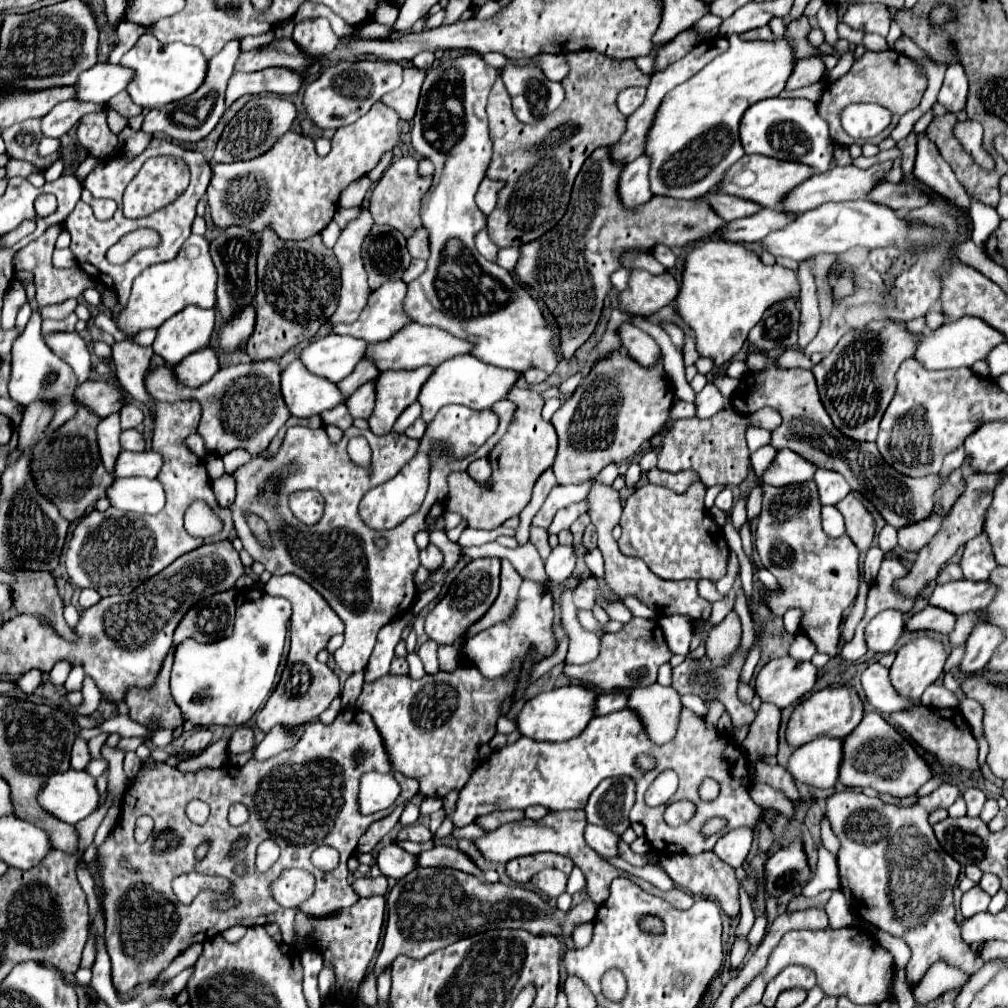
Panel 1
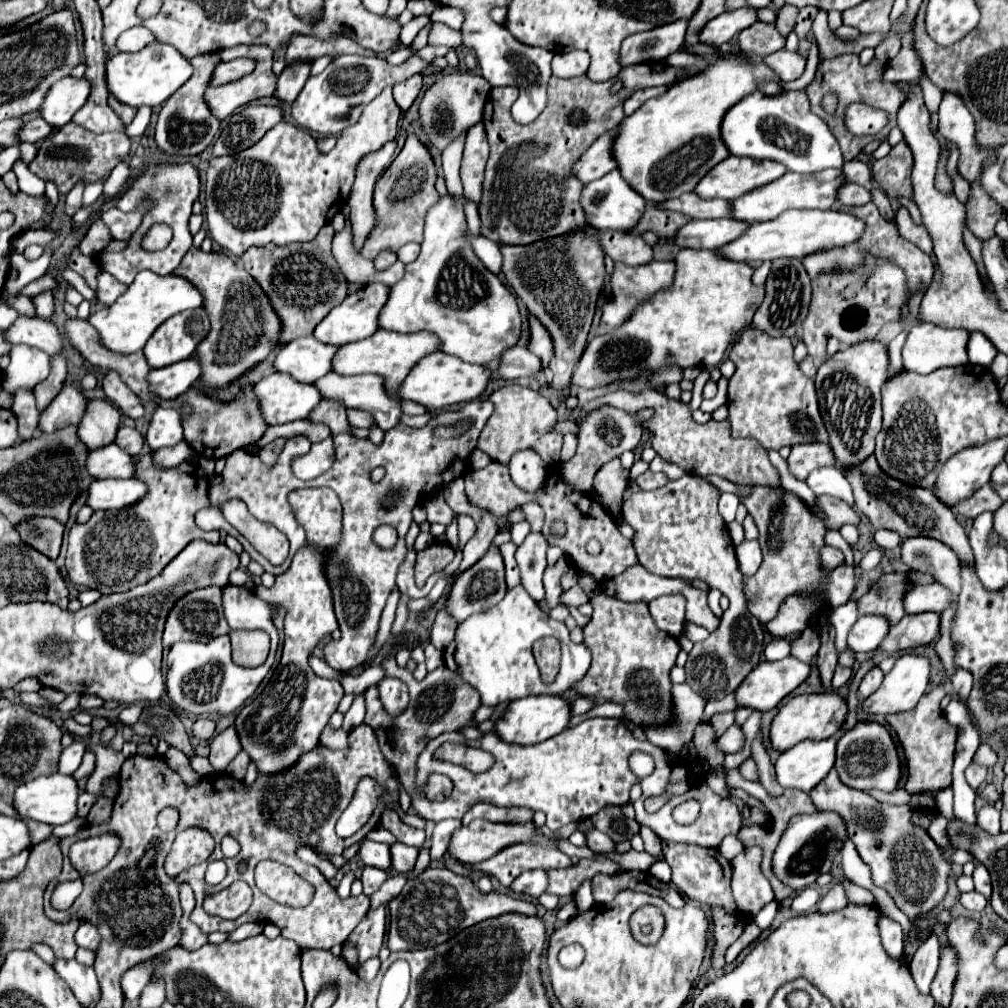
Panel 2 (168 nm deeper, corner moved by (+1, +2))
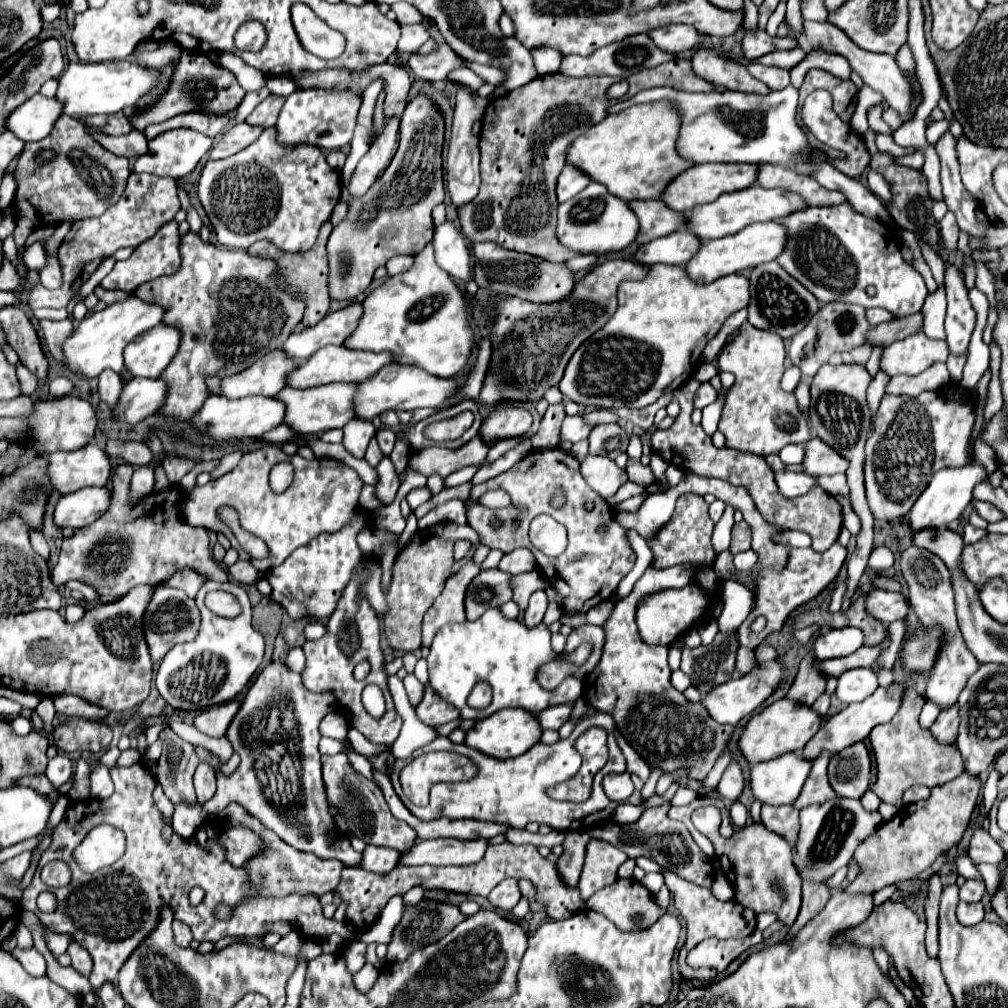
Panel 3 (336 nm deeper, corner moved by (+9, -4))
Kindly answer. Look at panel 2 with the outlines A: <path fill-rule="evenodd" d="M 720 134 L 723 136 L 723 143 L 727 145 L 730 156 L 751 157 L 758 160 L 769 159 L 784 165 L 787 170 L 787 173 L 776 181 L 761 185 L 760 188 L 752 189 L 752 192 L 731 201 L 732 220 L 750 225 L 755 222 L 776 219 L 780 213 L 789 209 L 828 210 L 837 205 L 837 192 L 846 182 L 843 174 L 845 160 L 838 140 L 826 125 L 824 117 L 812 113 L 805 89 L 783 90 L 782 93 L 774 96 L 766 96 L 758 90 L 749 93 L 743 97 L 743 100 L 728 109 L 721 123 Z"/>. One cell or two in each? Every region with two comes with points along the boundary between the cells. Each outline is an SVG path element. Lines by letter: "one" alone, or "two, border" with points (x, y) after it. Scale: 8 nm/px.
A: two, border (787, 171), (808, 173), (835, 168), (842, 172)

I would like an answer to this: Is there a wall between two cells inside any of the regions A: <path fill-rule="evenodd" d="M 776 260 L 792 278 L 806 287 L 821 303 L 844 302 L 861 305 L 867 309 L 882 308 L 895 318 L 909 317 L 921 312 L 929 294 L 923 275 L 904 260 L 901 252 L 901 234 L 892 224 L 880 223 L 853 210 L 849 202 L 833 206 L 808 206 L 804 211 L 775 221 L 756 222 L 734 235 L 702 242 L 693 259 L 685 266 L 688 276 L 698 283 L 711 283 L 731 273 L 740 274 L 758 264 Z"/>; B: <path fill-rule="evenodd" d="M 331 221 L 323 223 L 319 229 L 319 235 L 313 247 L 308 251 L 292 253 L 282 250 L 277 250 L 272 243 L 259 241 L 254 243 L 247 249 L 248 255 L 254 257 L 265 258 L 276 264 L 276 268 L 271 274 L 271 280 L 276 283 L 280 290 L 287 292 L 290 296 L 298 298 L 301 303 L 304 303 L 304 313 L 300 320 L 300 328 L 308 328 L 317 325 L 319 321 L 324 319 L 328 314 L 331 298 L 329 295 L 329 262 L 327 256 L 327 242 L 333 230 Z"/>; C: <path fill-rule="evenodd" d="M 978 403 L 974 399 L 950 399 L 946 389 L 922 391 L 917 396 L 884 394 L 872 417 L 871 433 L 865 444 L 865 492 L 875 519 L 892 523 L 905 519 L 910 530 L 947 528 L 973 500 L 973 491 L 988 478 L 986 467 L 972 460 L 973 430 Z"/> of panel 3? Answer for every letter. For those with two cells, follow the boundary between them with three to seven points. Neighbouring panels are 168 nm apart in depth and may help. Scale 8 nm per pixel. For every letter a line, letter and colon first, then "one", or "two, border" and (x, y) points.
A: two, border (776, 221), (782, 223), (787, 229), (786, 245), (776, 259)
B: one
C: two, border (971, 461), (962, 466), (945, 466), (940, 468), (919, 494), (906, 513), (905, 519)

